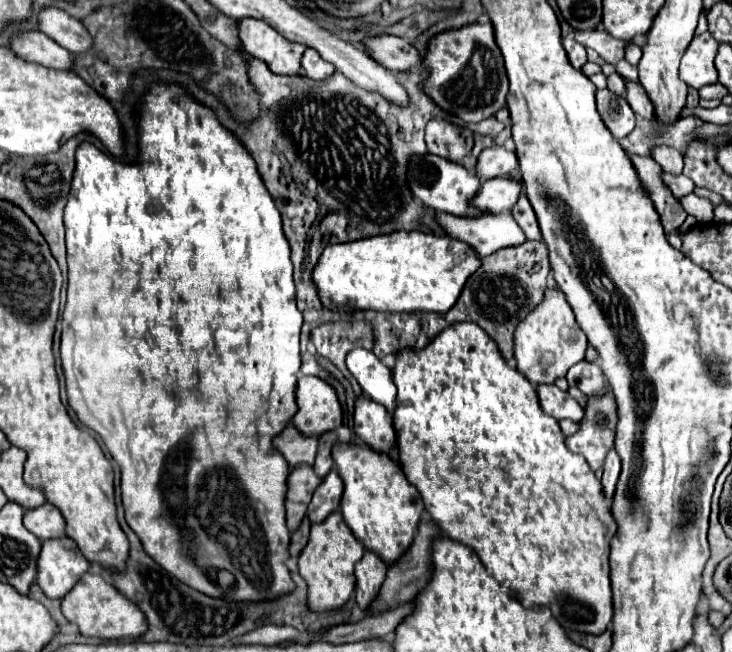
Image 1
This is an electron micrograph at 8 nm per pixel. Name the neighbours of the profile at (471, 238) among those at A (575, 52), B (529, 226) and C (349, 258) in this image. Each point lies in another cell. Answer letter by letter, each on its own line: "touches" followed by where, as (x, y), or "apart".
A: apart
B: touches (518, 225)
C: touches (465, 243)

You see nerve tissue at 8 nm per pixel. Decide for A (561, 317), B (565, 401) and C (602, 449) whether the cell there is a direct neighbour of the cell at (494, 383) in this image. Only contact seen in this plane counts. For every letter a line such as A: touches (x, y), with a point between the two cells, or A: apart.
A: touches (525, 376)
B: touches (541, 406)
C: touches (578, 454)

